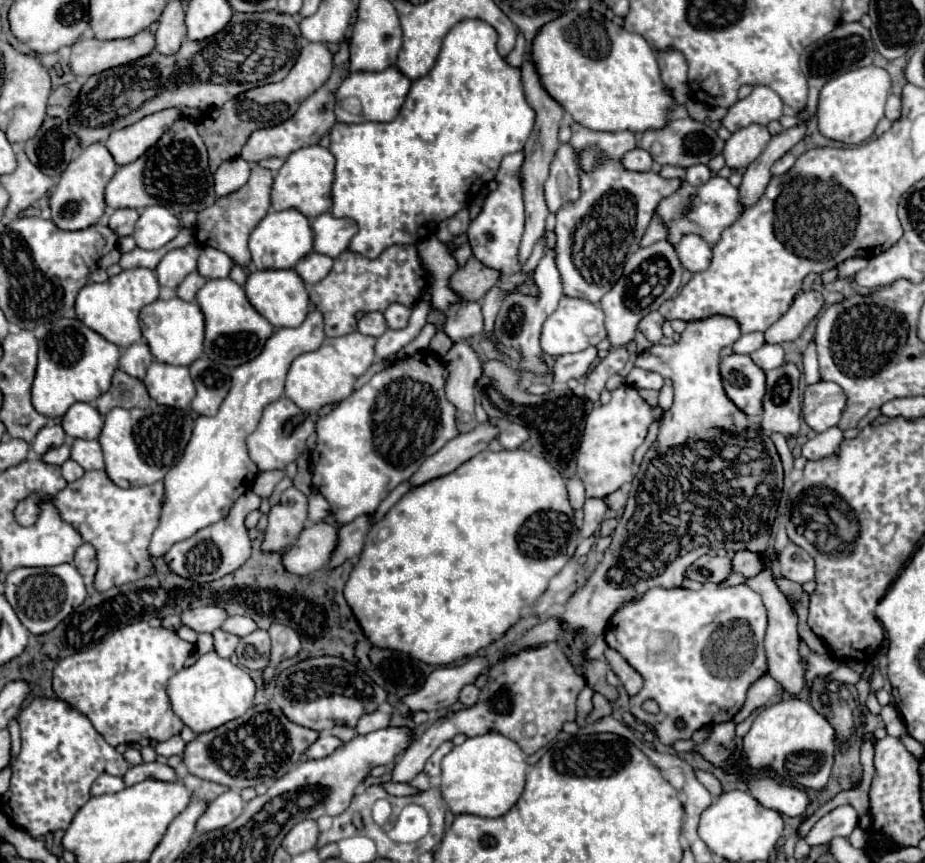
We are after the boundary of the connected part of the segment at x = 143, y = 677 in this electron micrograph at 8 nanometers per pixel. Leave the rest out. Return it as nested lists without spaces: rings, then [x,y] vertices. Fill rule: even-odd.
[[[137,621],[117,629],[89,651],[59,659],[53,669],[53,691],[59,699],[85,713],[113,747],[139,743],[141,739],[165,741],[175,735],[175,721],[177,733],[183,729],[183,721],[171,709],[167,681],[183,669],[185,659],[193,651],[195,645],[183,641],[175,631]]]

